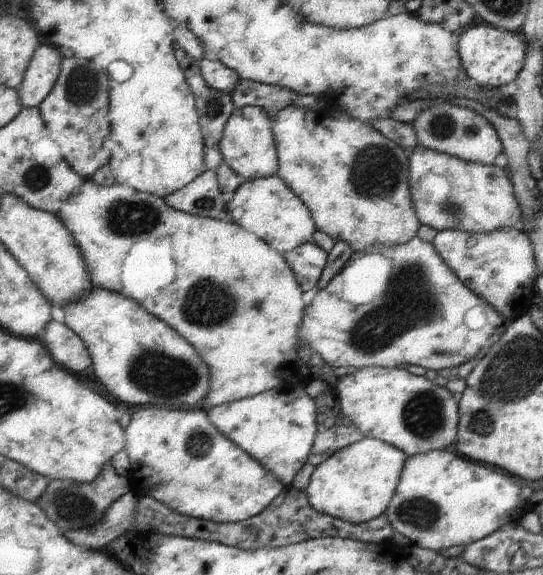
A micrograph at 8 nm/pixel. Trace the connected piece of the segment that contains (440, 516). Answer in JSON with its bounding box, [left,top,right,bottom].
[384,449,527,553]

